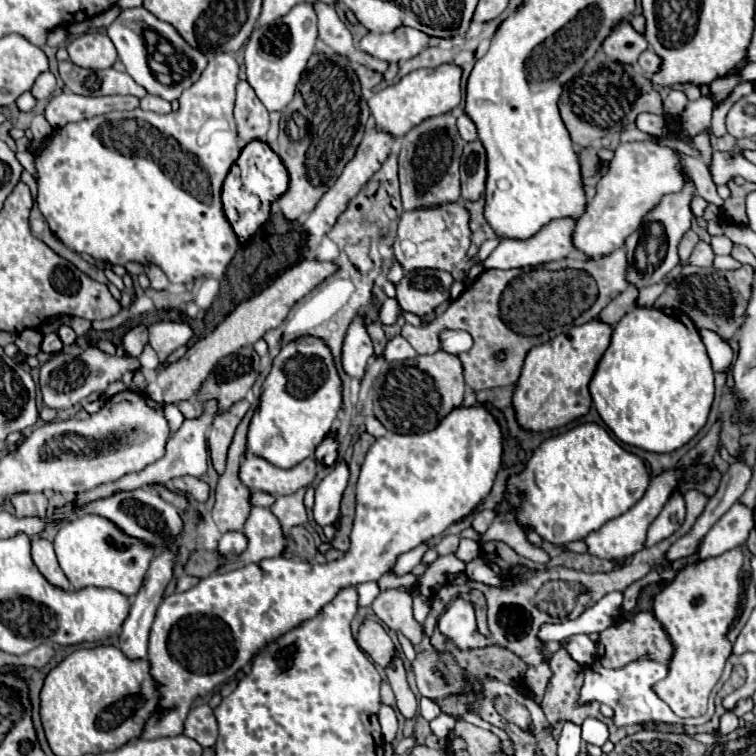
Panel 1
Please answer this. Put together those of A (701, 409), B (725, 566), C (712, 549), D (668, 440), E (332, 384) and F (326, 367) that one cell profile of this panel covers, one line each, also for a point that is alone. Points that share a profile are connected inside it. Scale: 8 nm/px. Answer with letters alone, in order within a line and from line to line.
A D
B
C
E F

